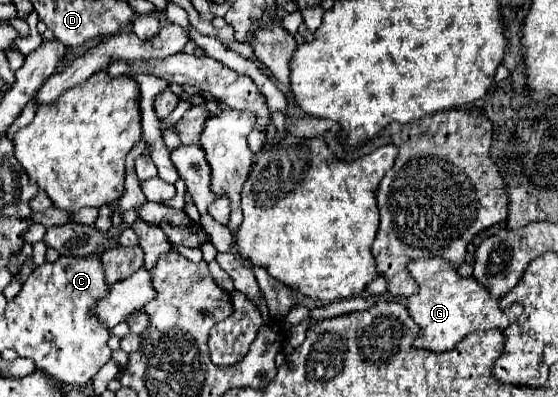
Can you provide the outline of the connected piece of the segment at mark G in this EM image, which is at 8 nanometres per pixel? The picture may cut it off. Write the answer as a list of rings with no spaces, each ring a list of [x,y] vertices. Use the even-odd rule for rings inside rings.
[[[417,259],[407,265],[409,275],[417,281],[419,293],[411,295],[405,301],[405,307],[411,315],[411,319],[419,325],[419,337],[413,341],[413,347],[427,349],[435,353],[451,351],[465,335],[473,331],[489,331],[499,329],[503,331],[507,325],[511,325],[517,315],[521,315],[521,305],[511,305],[509,309],[499,309],[499,299],[493,299],[473,277],[459,277],[445,259]]]

